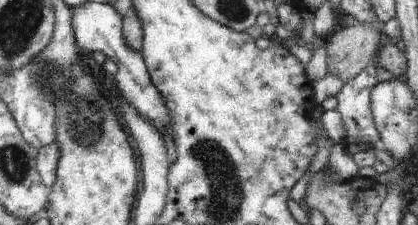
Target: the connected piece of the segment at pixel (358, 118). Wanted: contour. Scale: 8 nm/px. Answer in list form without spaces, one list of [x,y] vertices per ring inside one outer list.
[[[368,65],[348,82],[343,83],[340,92],[335,96],[335,110],[340,114],[344,126],[344,136],[339,144],[342,144],[344,152],[350,157],[356,152],[379,146],[369,99],[370,90],[377,82],[375,68]]]

